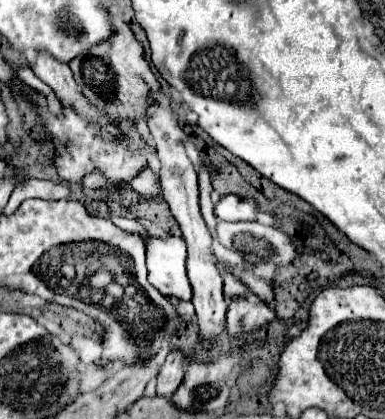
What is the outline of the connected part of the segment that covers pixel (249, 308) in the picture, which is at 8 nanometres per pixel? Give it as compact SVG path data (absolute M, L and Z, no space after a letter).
M248 291L248 295L244 295L244 297L230 299L230 307L226 313L228 333L230 333L230 337L234 337L240 331L258 329L258 327L270 323L274 317L276 317L274 309L266 301L256 297L252 291Z

